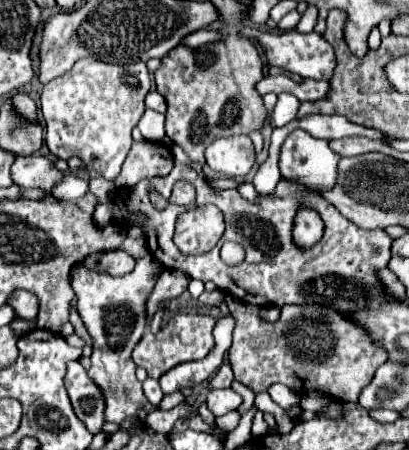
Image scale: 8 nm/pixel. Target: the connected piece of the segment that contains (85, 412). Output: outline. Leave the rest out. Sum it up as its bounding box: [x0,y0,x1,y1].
[65,361,103,433]

